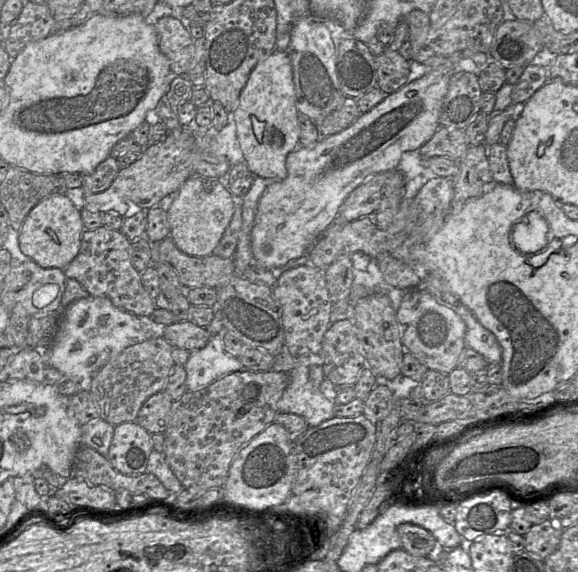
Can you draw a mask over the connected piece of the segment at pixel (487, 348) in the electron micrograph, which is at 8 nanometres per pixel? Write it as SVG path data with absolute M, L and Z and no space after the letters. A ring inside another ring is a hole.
M459 300L457 306L451 309L462 318L466 325L466 346L480 353L489 364L501 363L502 347L494 333L482 325Z

